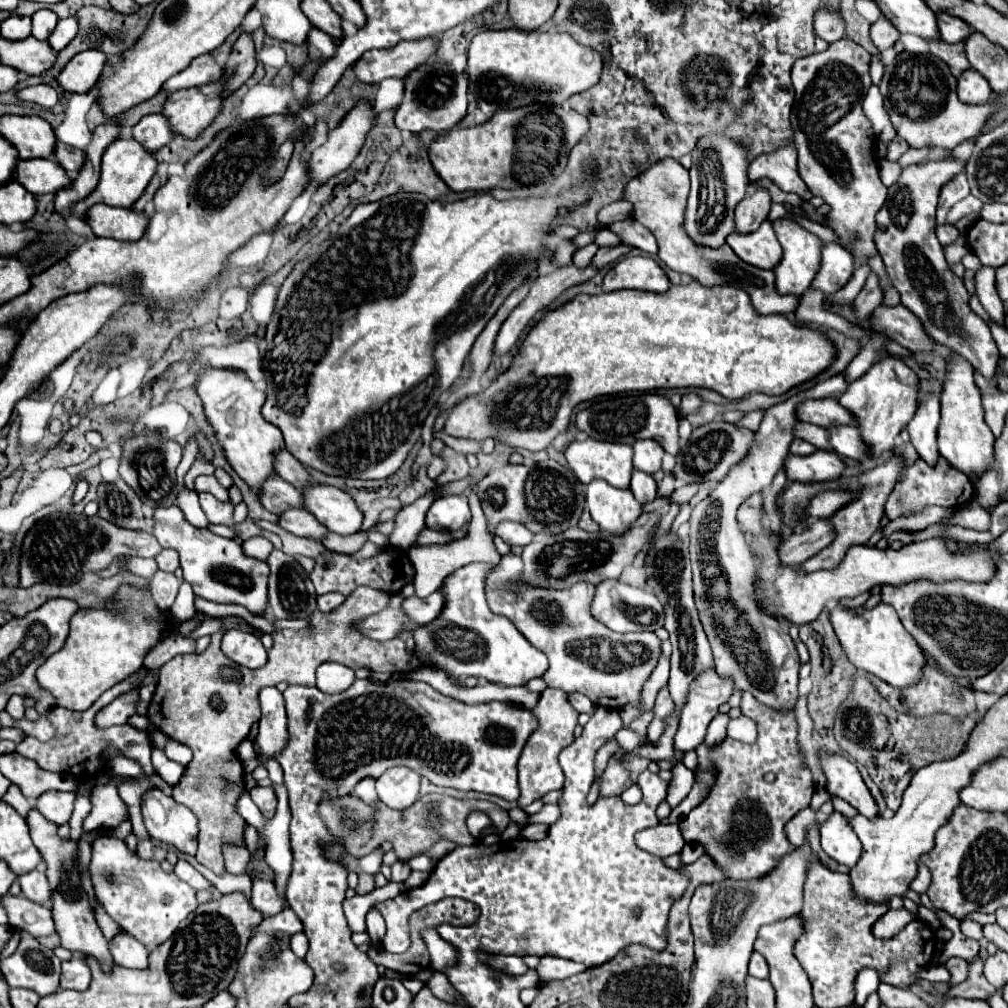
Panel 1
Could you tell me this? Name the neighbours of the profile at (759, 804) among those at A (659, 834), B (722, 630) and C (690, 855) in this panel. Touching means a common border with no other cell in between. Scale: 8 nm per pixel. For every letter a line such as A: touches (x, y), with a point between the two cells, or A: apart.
A: touches (681, 833)
B: touches (765, 704)
C: touches (697, 844)

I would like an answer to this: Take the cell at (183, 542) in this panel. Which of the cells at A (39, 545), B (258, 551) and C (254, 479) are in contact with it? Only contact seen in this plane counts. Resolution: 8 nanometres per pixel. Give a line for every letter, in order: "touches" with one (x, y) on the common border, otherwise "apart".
A: touches (157, 540)
B: touches (251, 556)
C: apart

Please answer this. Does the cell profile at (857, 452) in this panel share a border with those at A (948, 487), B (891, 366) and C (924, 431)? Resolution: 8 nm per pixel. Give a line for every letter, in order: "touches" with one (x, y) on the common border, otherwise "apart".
A: apart
B: touches (863, 441)
C: apart

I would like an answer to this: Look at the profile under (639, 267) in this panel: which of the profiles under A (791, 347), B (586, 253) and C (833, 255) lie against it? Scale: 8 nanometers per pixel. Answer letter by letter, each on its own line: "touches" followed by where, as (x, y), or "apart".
A: touches (636, 289)
B: apart
C: apart

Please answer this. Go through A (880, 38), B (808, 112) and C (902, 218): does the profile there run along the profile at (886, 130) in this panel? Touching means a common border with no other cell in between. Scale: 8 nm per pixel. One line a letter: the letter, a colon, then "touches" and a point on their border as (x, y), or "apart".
A: apart
B: touches (867, 116)
C: apart

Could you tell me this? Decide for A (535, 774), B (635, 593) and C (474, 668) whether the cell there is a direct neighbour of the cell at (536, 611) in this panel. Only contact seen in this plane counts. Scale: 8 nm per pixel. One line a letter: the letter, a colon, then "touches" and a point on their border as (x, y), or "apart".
A: touches (558, 689)
B: touches (608, 626)
C: touches (514, 624)

